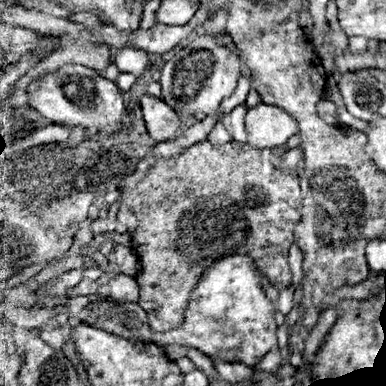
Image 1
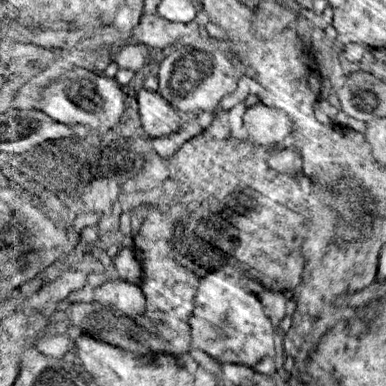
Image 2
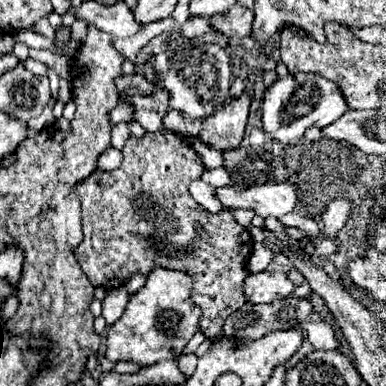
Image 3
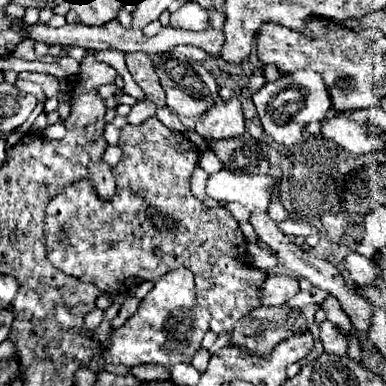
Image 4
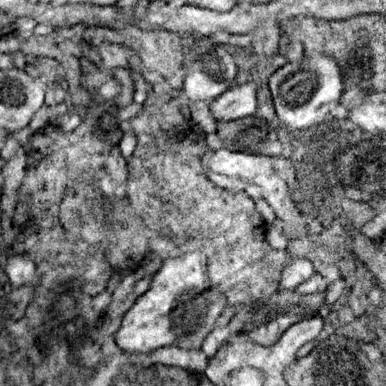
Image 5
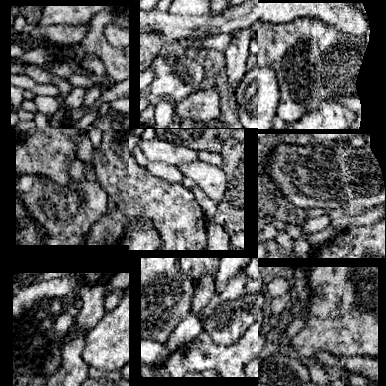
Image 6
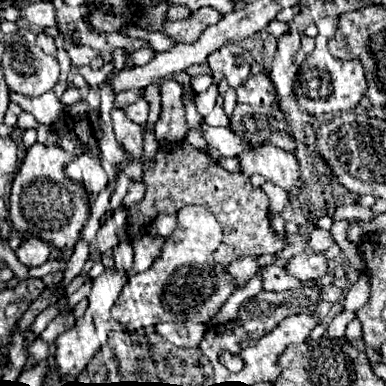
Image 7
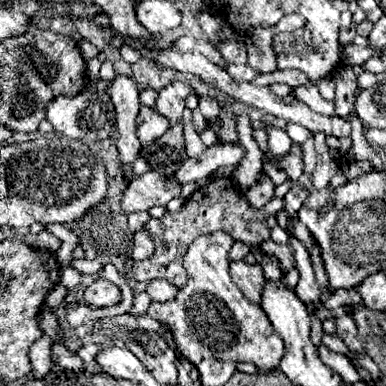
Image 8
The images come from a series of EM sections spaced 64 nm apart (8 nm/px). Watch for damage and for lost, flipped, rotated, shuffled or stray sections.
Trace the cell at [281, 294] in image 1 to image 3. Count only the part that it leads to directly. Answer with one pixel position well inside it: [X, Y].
[118, 299]

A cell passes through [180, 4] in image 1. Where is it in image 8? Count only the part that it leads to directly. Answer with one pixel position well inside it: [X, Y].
[156, 16]

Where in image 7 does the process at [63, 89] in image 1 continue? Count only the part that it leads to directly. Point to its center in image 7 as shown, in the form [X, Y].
[325, 88]

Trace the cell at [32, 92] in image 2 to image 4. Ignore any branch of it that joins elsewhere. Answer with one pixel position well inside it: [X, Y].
[360, 64]

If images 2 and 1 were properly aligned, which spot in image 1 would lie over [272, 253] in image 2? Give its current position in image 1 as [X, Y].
[277, 245]

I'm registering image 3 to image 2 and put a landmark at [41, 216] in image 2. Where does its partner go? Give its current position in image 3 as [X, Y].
[351, 222]

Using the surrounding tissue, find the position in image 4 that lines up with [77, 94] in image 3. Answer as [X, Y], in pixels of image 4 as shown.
[65, 102]

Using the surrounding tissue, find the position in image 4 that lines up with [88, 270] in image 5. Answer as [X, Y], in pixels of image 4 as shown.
[74, 293]

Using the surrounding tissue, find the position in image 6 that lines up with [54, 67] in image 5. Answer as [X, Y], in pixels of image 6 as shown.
[25, 82]

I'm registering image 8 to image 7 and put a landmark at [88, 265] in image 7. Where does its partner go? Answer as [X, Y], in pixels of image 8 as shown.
[314, 298]

